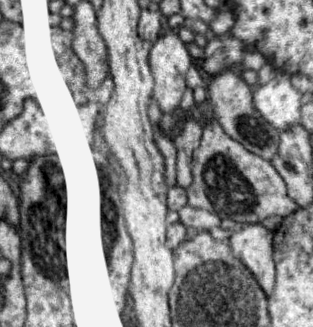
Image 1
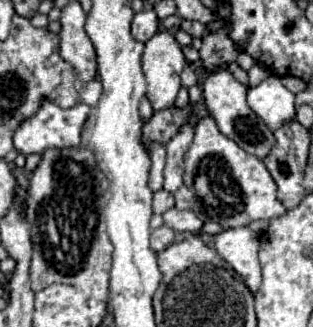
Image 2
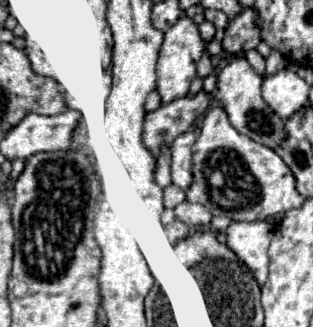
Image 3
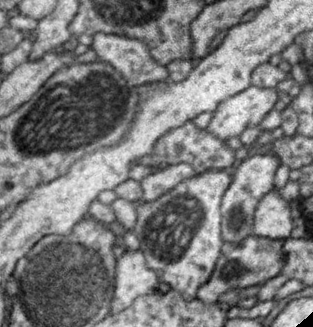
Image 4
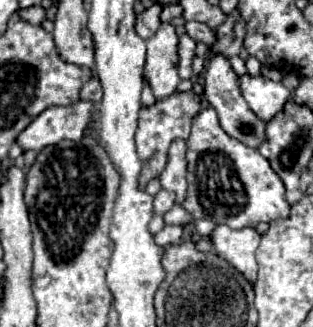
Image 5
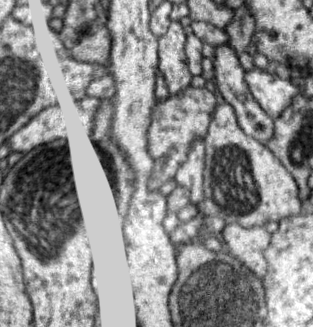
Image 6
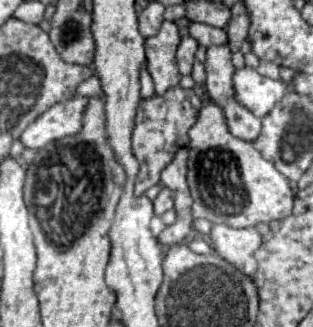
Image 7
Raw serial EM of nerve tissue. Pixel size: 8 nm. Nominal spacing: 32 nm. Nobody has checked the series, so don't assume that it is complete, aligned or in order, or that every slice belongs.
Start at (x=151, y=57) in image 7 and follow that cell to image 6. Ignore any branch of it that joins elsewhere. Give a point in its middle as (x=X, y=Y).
(x=172, y=50)

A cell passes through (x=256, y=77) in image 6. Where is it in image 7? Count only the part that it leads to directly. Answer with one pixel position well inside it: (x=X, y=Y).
(x=258, y=94)

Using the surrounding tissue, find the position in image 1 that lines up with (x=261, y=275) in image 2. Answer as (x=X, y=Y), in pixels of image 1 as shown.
(x=275, y=272)

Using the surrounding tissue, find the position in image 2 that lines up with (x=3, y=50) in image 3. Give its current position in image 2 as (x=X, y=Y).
(x=35, y=34)

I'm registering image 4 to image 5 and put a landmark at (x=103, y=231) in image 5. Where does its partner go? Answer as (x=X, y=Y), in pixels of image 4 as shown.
(x=71, y=158)

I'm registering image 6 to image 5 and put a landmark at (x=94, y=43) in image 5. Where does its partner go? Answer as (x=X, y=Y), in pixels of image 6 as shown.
(x=111, y=40)

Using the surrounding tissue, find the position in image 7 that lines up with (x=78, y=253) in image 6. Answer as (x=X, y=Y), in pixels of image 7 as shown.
(x=94, y=250)

